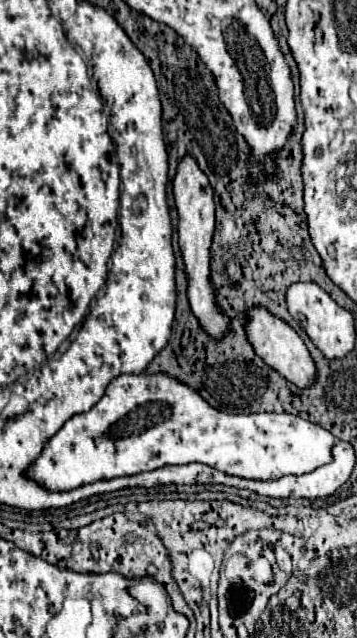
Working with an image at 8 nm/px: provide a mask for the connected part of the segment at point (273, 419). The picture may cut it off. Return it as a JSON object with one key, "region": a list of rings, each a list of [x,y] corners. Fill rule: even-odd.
{"region":[[[122,374],[114,378],[100,402],[84,414],[72,416],[56,436],[50,438],[40,458],[30,468],[30,478],[48,490],[72,490],[88,482],[108,480],[116,476],[132,476],[146,470],[156,470],[166,464],[200,462],[218,468],[226,474],[272,480],[288,474],[306,474],[332,460],[334,436],[322,426],[294,414],[258,412],[258,414],[226,414],[202,400],[194,388],[186,388],[180,380],[160,374]]]}

